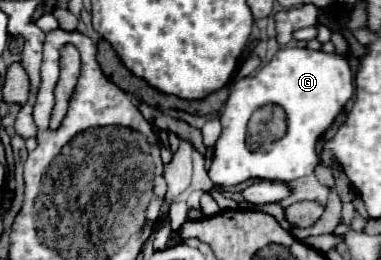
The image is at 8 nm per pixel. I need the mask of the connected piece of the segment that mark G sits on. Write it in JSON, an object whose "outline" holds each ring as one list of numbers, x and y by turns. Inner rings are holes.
{"outline":[[332,33,332,43,336,45,334,55,302,47,282,47,272,61,258,69,252,77,234,81,230,97,220,115,222,135,216,141,214,159,208,169,210,179,218,187,240,185,248,179,292,181,314,173,314,167,318,165,316,139,332,125,354,93,352,71,346,61,348,45,340,33],[266,103,284,107,290,123,286,135,274,145,274,149,272,141,266,141,260,147,248,145,250,115]]}

